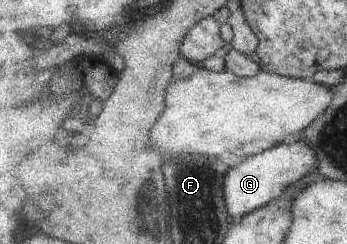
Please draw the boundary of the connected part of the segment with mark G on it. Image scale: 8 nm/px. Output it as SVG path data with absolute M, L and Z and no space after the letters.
M294 138L263 153L247 158L228 171L224 179L224 194L228 212L234 219L244 218L248 213L269 205L283 195L287 187L305 179L318 169L318 157L303 138Z

